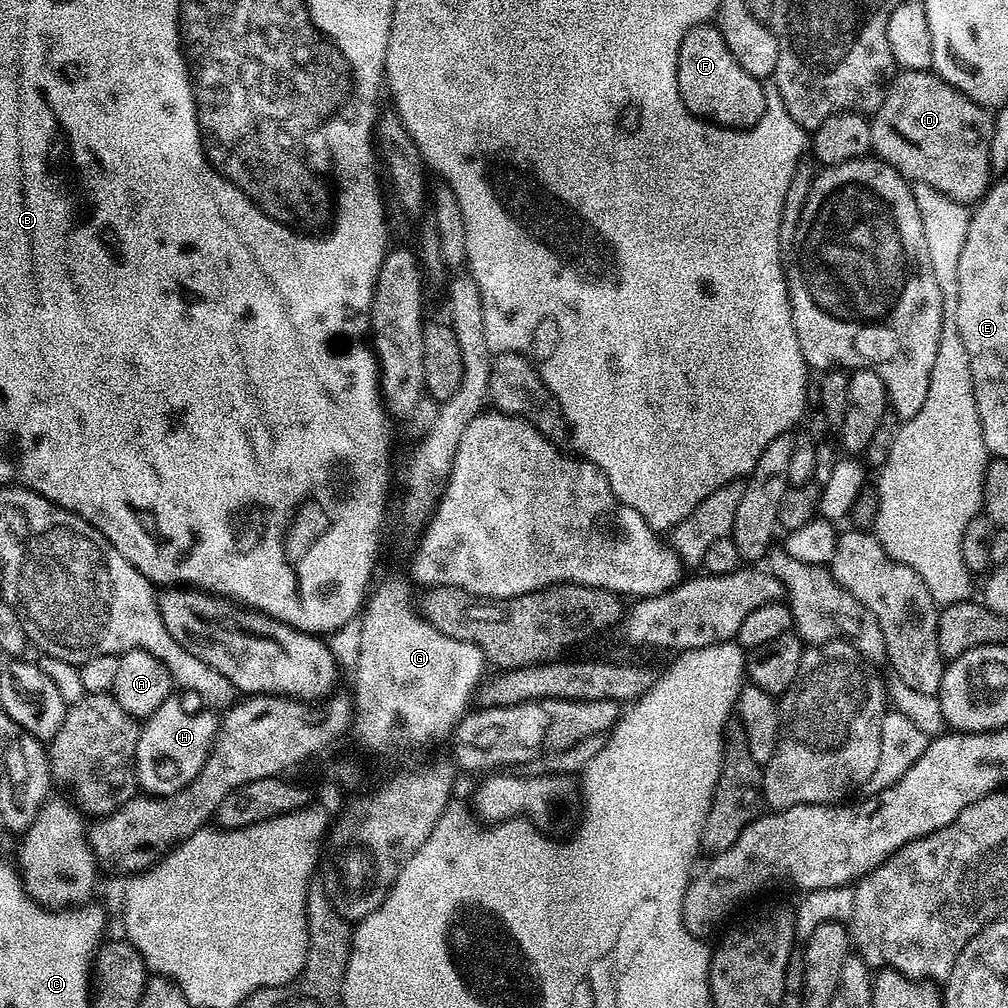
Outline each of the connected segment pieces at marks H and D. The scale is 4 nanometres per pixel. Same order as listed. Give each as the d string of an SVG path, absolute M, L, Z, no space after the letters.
M169 698L140 724L136 747L136 782L141 793L169 796L185 788L202 770L216 741L218 716L215 711L187 712L176 698Z
M897 71L885 87L882 106L871 113L872 152L912 184L934 186L954 202L975 206L990 187L990 140L994 138L994 116L983 104L974 102L959 88L948 84L935 71Z

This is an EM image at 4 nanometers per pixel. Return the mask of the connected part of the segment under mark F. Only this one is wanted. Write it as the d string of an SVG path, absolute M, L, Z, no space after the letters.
M698 22L680 38L678 90L682 94L682 102L686 102L692 113L722 128L750 129L768 108L765 85L738 66L738 58L730 54L726 38L722 38L712 22Z

